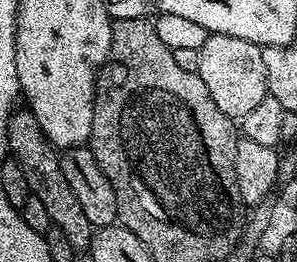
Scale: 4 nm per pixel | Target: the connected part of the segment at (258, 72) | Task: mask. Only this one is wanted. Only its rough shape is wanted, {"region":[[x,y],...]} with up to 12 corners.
{"region":[[212,35],[198,76],[240,121],[268,94],[262,48]]}

